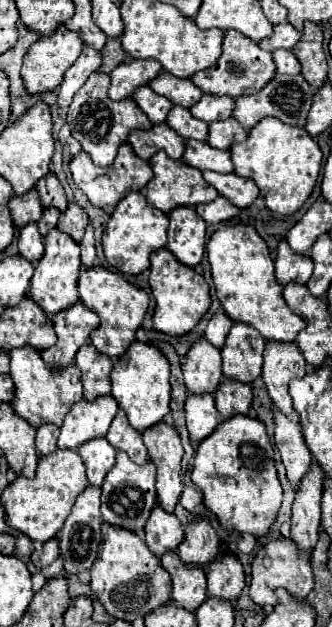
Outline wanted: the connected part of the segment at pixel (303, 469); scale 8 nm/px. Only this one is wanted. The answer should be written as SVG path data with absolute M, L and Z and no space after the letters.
M274 408L274 424L276 424L274 442L282 454L286 476L294 486L298 486L300 478L308 472L312 462L312 454L308 452L308 446L304 444L302 428L294 418L288 418L276 408Z

